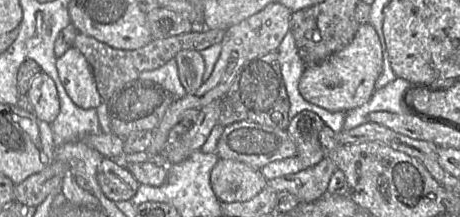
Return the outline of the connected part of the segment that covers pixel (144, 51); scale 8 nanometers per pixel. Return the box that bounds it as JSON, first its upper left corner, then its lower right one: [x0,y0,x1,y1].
[72,29,226,101]

